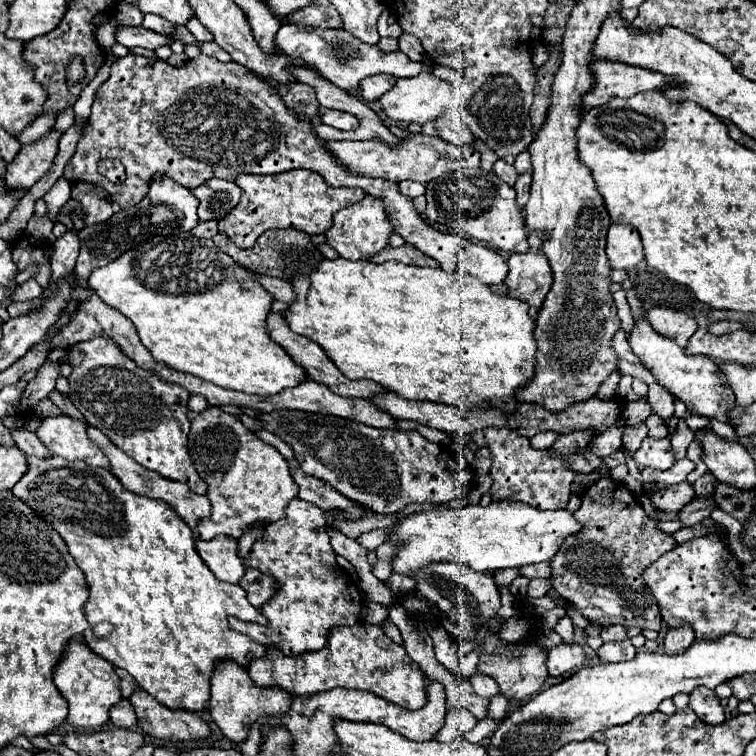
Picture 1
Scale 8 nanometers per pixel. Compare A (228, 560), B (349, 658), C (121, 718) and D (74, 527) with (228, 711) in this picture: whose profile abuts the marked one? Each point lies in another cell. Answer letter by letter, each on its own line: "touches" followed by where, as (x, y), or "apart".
A: apart
B: touches (266, 687)
C: apart
D: touches (214, 670)

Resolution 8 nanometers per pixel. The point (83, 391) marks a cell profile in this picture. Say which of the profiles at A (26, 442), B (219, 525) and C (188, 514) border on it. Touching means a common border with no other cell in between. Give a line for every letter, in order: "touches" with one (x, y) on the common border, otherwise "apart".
A: apart
B: touches (191, 457)
C: touches (143, 465)

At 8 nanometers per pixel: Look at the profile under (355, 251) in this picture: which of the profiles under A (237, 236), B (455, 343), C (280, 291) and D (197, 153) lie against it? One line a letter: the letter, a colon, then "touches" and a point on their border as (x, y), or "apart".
A: touches (341, 209)
B: touches (352, 260)
C: apart
D: touches (384, 210)

